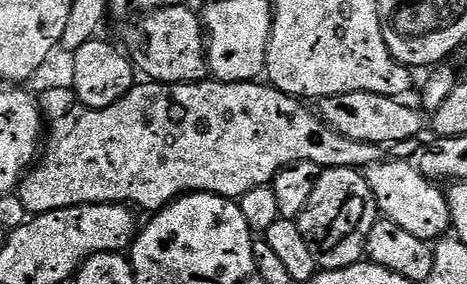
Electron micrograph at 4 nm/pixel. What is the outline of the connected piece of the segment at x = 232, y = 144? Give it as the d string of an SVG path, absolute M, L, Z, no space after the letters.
M140 81L126 92L114 105L106 109L90 109L79 102L67 86L52 87L38 95L40 114L43 122L52 126L52 132L47 132L46 146L39 156L38 162L21 178L18 194L22 205L28 210L29 216L50 213L54 209L66 209L67 207L81 207L87 203L122 203L131 205L133 208L141 207L147 213L155 213L161 207L180 198L181 195L203 193L206 195L220 195L224 199L233 201L240 200L243 195L250 193L250 189L258 189L271 184L277 173L287 167L293 167L296 163L313 163L321 169L330 167L354 167L367 169L374 163L389 158L387 146L379 143L363 143L354 141L345 135L339 135L333 127L329 127L311 106L305 105L295 95L283 95L271 85L265 85L260 81L251 83L222 83L219 81L205 81L202 83L153 83L151 81Z

